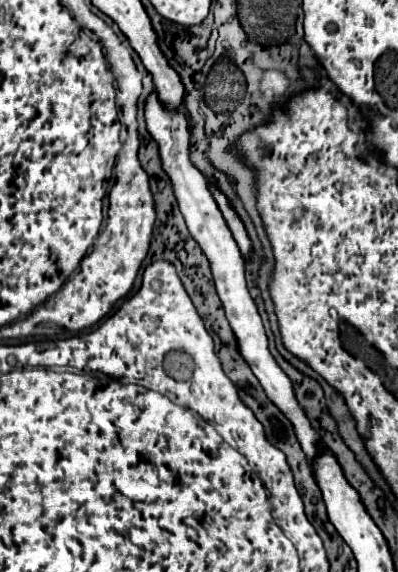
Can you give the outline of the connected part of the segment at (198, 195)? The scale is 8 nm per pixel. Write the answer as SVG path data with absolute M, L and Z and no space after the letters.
M155 93L147 99L145 117L147 117L147 131L159 143L161 163L163 163L163 169L173 183L173 191L175 191L179 209L185 217L187 229L193 235L193 239L201 245L205 255L209 257L211 273L213 273L213 279L215 279L215 285L217 285L217 295L219 295L219 299L225 307L227 321L229 321L229 325L231 325L231 329L233 329L233 333L239 341L239 353L249 363L251 371L259 379L267 397L293 421L293 427L297 429L297 439L301 441L301 447L303 447L307 459L313 461L319 435L315 433L315 429L311 427L303 409L299 407L299 403L293 395L293 385L291 385L289 377L275 363L275 359L269 351L269 341L267 341L267 333L265 333L261 315L259 315L257 305L251 299L247 285L245 285L245 261L243 261L243 257L237 249L237 243L233 241L233 235L229 233L229 227L225 225L225 219L221 217L221 211L217 209L217 203L213 201L213 195L207 189L207 179L203 177L203 173L191 161L191 133L189 133L187 119L181 117L181 113L165 113L165 109L163 109L163 105L157 99Z

